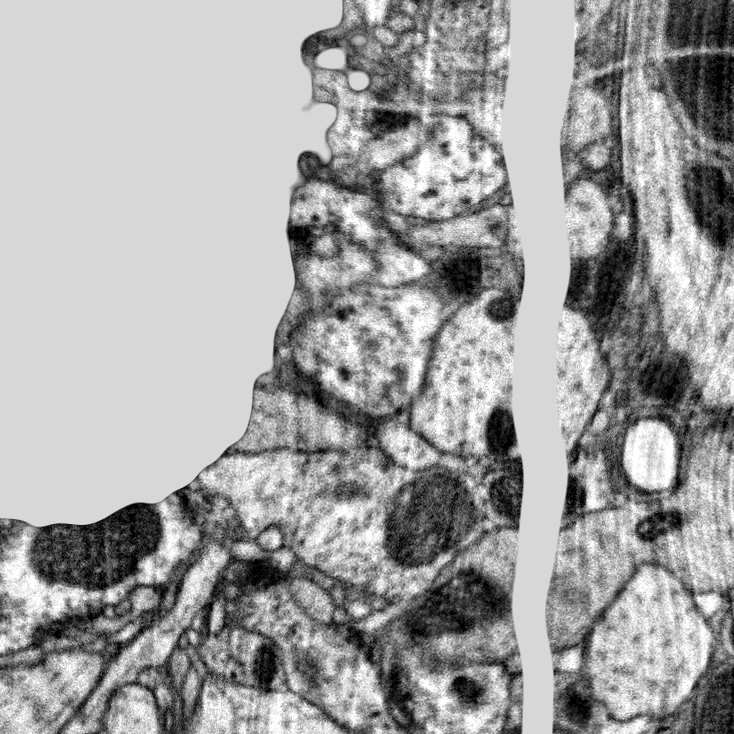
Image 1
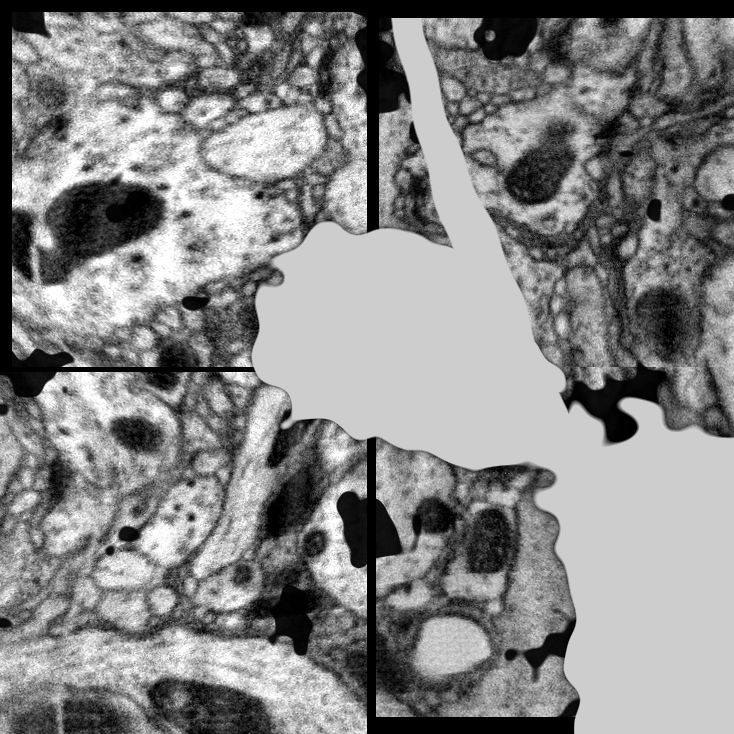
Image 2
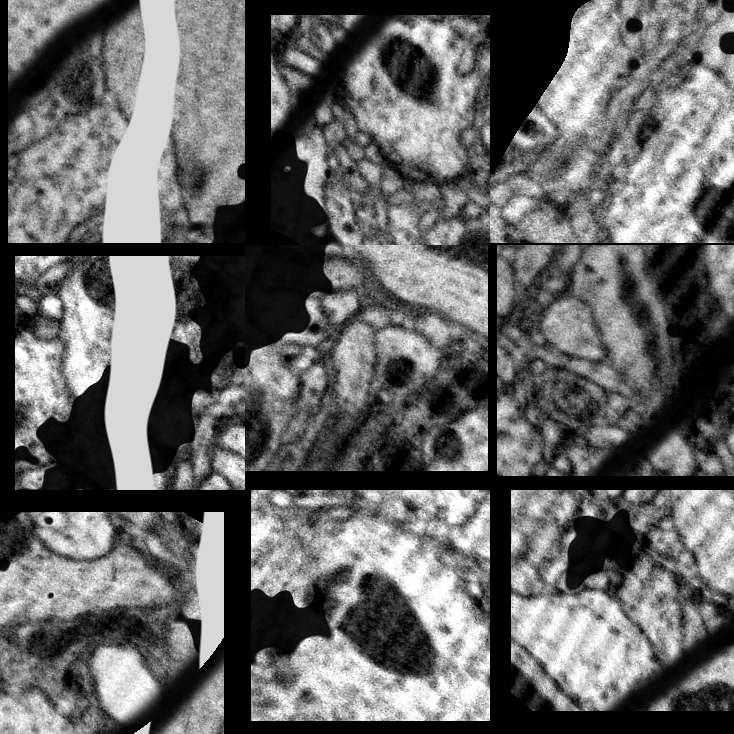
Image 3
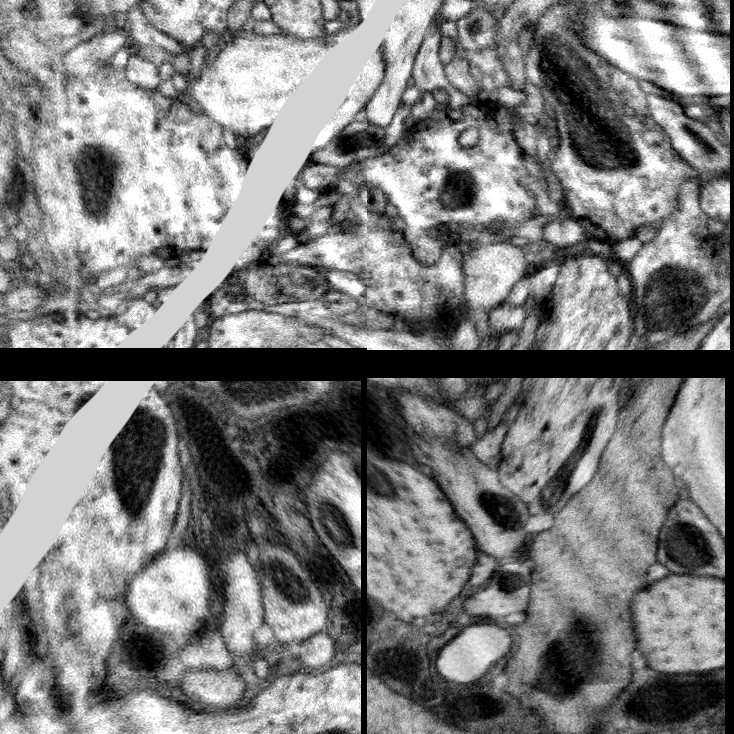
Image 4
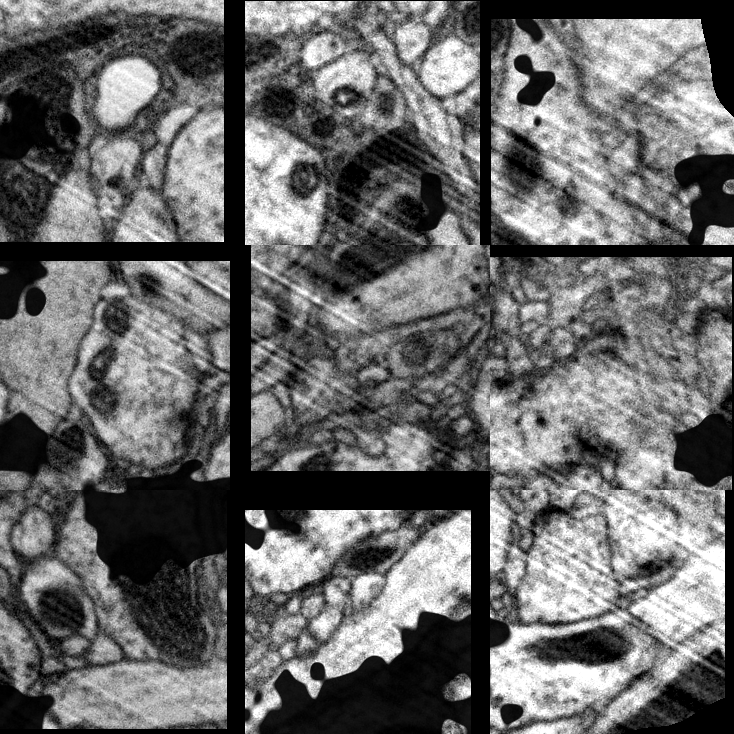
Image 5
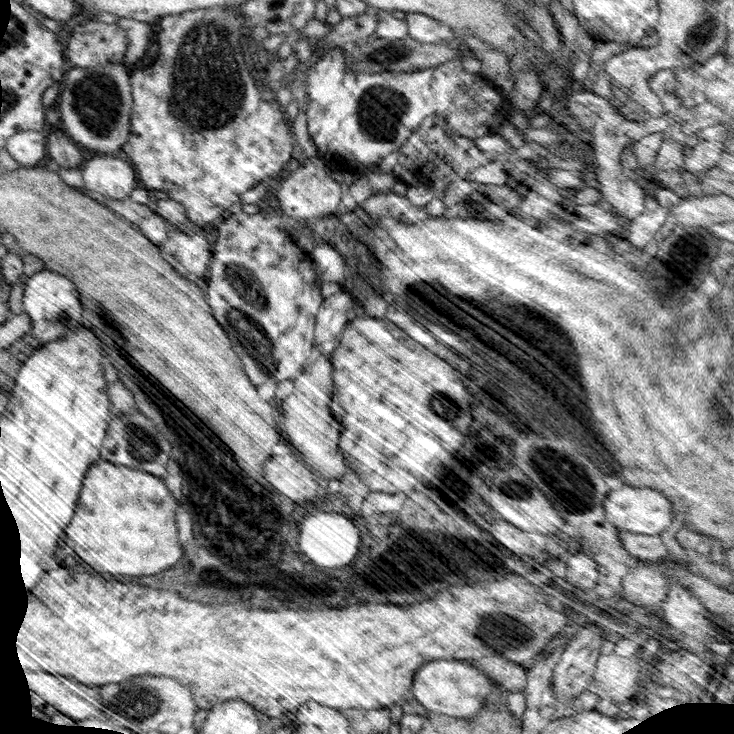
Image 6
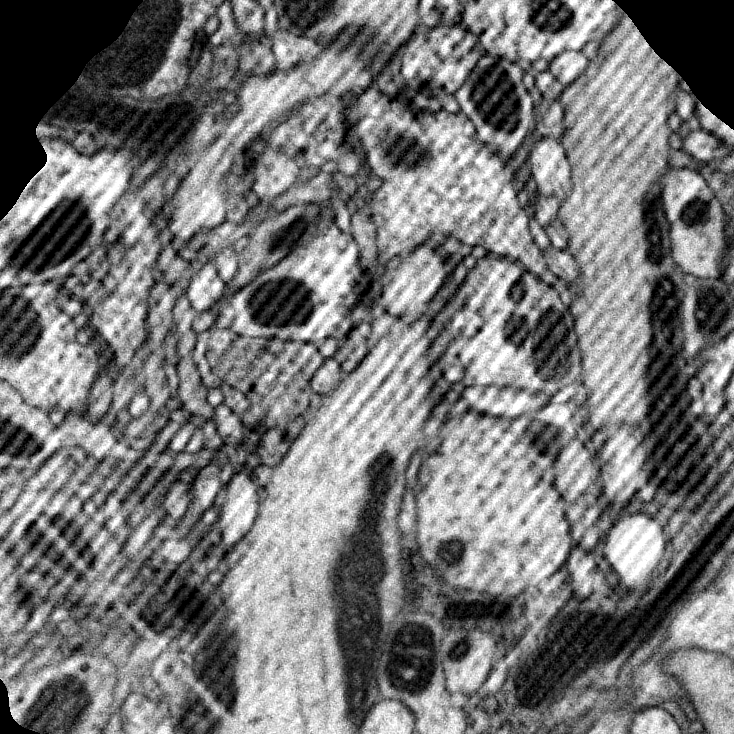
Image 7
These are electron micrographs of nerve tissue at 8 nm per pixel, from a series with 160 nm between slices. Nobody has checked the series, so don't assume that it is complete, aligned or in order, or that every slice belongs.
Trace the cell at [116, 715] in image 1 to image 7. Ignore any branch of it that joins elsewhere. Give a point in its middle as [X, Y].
[550, 165]

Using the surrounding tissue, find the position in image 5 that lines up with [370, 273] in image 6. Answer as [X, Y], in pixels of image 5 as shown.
[285, 329]

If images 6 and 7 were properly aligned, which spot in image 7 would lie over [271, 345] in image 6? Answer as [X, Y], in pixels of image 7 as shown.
[542, 371]

